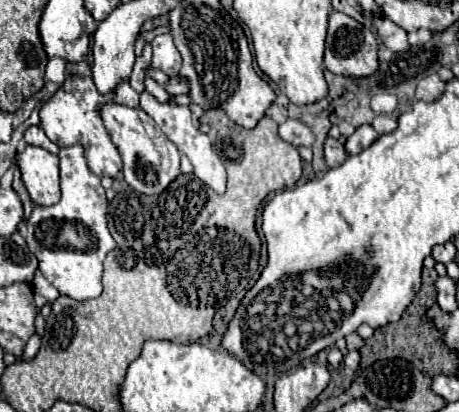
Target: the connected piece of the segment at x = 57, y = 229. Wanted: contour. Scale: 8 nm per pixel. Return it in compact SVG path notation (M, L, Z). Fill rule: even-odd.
M81 146L61 148L59 176L61 200L53 206L33 208L27 220L27 244L39 260L43 276L65 296L73 300L89 300L101 294L103 260L115 248L115 240L107 228L107 198L101 178L93 176L85 164L85 150Z

